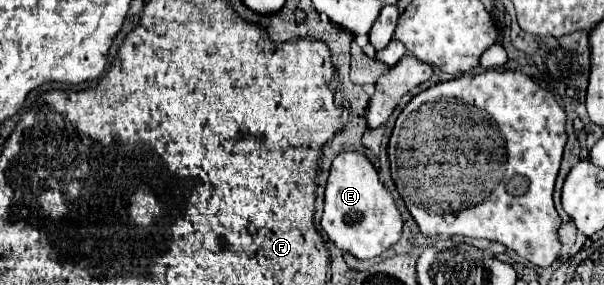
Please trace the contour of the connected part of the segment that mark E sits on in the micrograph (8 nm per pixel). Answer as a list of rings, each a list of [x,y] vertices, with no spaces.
[[[341,152],[335,156],[325,186],[325,210],[321,228],[339,250],[349,252],[357,260],[371,260],[399,240],[403,228],[401,214],[393,196],[379,182],[377,170],[365,154]]]

